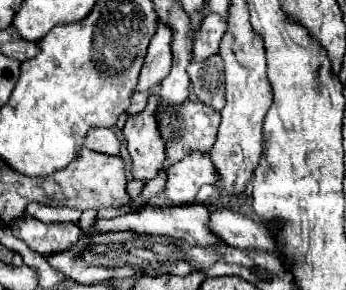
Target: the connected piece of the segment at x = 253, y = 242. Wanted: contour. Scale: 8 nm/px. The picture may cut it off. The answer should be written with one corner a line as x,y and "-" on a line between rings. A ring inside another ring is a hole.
216,208
210,214
210,228
234,248
258,248
274,252
274,240
270,240
270,230
230,208

